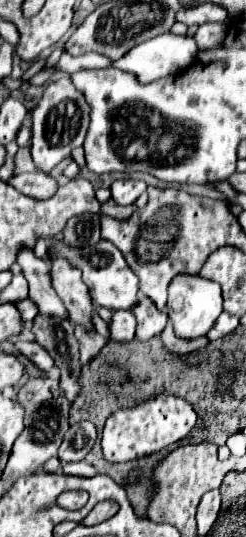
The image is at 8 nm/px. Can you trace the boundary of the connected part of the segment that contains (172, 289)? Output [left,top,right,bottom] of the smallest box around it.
[167,274,223,338]

